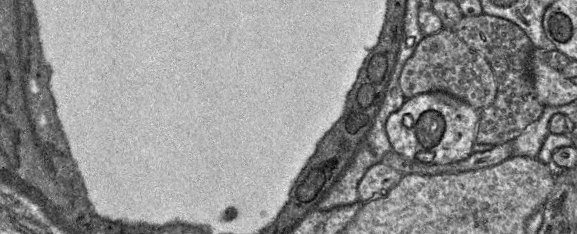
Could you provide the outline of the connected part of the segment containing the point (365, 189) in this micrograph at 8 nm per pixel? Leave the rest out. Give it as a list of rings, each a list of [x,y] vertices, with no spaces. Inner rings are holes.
[[[378,162],[367,170],[358,185],[359,201],[366,203],[377,196],[388,193],[403,176],[394,168]]]

